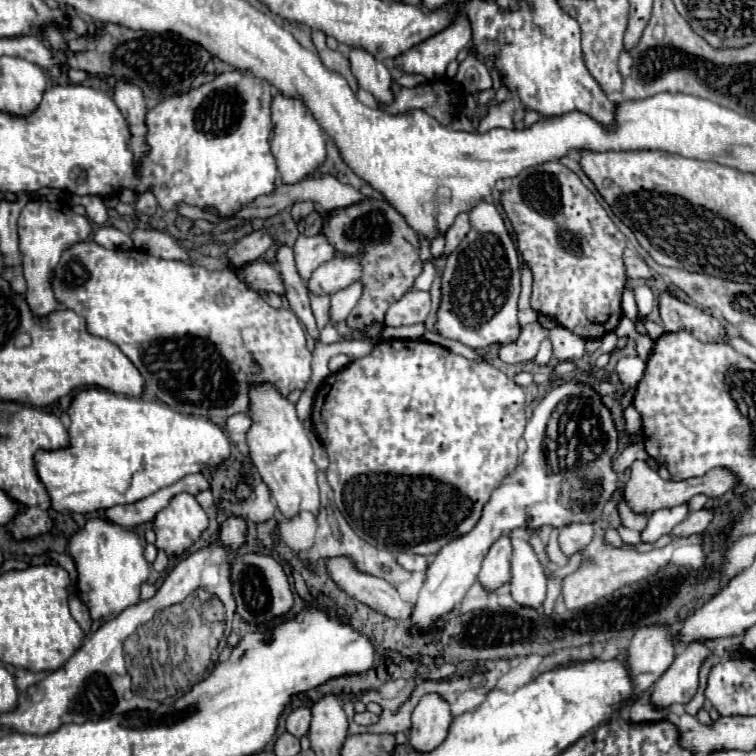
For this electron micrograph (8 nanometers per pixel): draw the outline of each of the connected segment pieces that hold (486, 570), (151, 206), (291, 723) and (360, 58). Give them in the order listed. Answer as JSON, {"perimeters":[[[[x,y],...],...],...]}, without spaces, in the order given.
{"perimeters":[[[[500,535],[494,545],[490,547],[488,555],[484,557],[482,571],[478,575],[480,583],[486,589],[496,589],[502,583],[510,581],[510,557],[512,557],[512,543],[510,535]]],[[[146,191],[144,195],[138,197],[138,201],[136,201],[136,211],[146,213],[146,215],[152,215],[152,213],[156,211],[156,197],[152,195],[152,191]]],[[[298,707],[288,713],[286,731],[296,737],[302,737],[308,733],[308,723],[310,723],[310,711],[306,707]]],[[[354,49],[350,51],[350,65],[352,65],[352,73],[356,75],[360,87],[372,93],[380,105],[388,105],[394,101],[392,75],[384,63],[376,61],[366,51]]]]}

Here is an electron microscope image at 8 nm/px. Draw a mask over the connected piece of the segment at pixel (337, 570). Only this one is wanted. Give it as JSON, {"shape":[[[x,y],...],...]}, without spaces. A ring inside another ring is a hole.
{"shape":[[[340,555],[340,557],[326,559],[326,571],[328,571],[330,579],[342,591],[346,591],[350,597],[358,599],[360,603],[372,607],[374,611],[378,611],[390,619],[396,619],[396,617],[410,619],[412,605],[404,603],[400,599],[398,591],[384,579],[360,571],[350,557]]]}

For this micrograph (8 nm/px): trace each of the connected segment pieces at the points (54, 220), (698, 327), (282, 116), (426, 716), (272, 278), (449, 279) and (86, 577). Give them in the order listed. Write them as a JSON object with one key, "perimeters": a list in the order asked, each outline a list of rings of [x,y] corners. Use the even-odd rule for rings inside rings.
{"perimeters":[[[[28,201],[24,211],[18,217],[18,237],[20,237],[20,255],[24,265],[24,279],[28,283],[26,301],[36,315],[48,315],[58,309],[56,297],[52,295],[52,271],[58,265],[62,253],[78,241],[86,241],[90,237],[90,221],[82,215],[76,215],[62,201]]],[[[668,291],[660,295],[658,309],[660,309],[660,319],[664,323],[664,329],[668,333],[670,331],[688,331],[702,343],[720,343],[728,337],[726,327],[716,317],[708,315],[704,309],[692,303],[680,301],[678,297],[674,297]]],[[[278,93],[272,99],[272,123],[274,123],[274,129],[270,139],[270,151],[276,159],[278,175],[282,183],[288,183],[288,185],[300,183],[306,175],[312,175],[326,159],[324,133],[300,99],[290,99],[290,97],[284,97],[282,93]]],[[[426,693],[412,713],[412,735],[408,743],[418,751],[432,751],[446,739],[452,719],[450,705],[438,693]]],[[[252,261],[236,271],[244,283],[248,283],[252,289],[272,291],[278,295],[284,295],[284,287],[280,281],[280,273],[276,267],[268,261]]],[[[480,201],[470,211],[470,233],[464,237],[464,241],[458,245],[454,253],[446,259],[444,271],[442,271],[442,303],[438,309],[438,323],[436,329],[442,337],[456,339],[472,349],[486,349],[492,343],[512,343],[520,335],[518,325],[518,295],[520,295],[520,261],[516,247],[506,231],[504,219],[498,213],[498,209],[492,203]]],[[[92,517],[70,539],[70,557],[78,569],[78,595],[88,605],[92,619],[108,619],[124,607],[138,603],[140,585],[148,579],[150,565],[144,557],[144,543],[134,529],[126,529],[106,517]]]]}

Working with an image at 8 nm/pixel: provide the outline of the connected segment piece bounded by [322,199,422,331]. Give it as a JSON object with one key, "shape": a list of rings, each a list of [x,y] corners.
{"shape":[[[364,199],[352,207],[340,207],[322,215],[322,235],[334,245],[334,257],[360,257],[362,297],[350,311],[346,325],[350,331],[362,331],[372,323],[384,323],[388,307],[398,301],[422,271],[420,237],[404,217],[384,199]]]}

